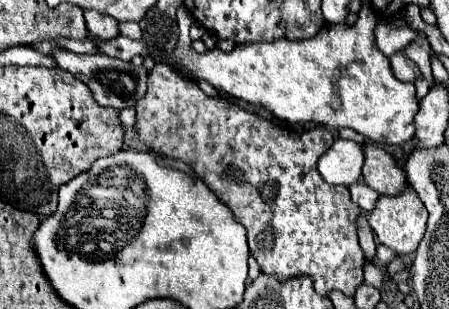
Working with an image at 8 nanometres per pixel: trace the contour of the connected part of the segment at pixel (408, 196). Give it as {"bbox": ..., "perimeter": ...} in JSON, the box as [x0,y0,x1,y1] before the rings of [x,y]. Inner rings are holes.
{"bbox":[368,187,428,255],"perimeter":[[[408,187],[402,195],[380,197],[374,211],[368,215],[368,221],[382,245],[396,251],[396,255],[410,255],[410,253],[416,253],[416,249],[426,233],[428,211],[422,205],[422,201],[418,199],[418,195]]]}

